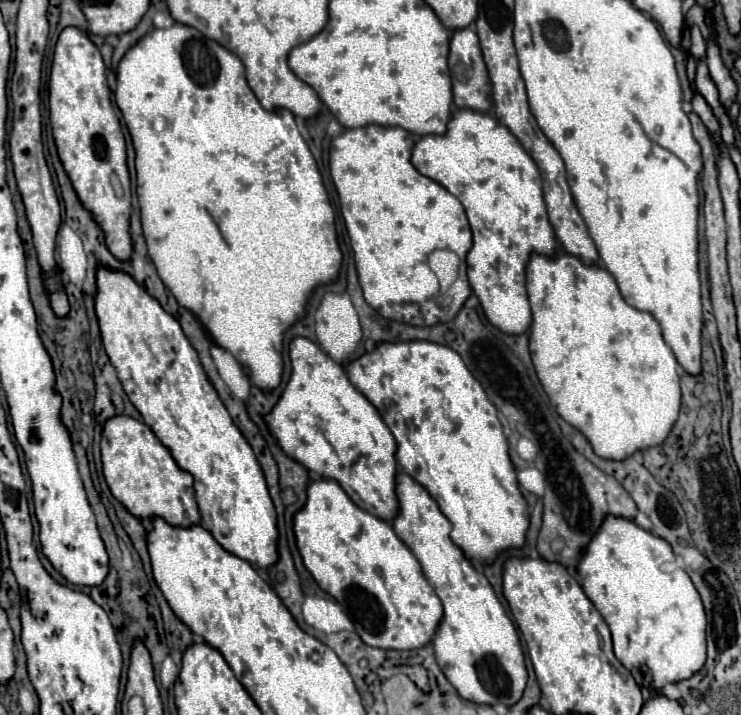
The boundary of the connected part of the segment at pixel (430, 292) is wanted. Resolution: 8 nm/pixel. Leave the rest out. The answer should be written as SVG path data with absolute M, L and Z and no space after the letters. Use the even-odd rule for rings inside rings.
M367 125L361 129L347 129L331 143L329 167L339 193L341 213L347 225L351 247L355 251L355 265L361 289L365 293L365 301L387 319L395 319L407 325L429 327L435 323L451 321L471 295L471 285L465 271L465 257L473 245L473 235L459 199L453 197L437 181L421 175L411 165L409 157L413 145L415 137L411 137L401 127ZM435 249L451 249L461 257L459 279L447 289L447 295L441 295L437 277L427 265L427 257Z

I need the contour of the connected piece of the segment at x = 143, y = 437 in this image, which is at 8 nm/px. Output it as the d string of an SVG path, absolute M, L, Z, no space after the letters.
M113 417L103 427L101 437L103 475L113 497L137 519L161 517L173 527L193 527L201 523L193 493L193 477L183 471L167 447L153 435L153 431L131 417Z

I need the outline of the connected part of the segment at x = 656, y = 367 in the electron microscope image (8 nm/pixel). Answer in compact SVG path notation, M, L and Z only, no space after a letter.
M557 253L553 257L543 257L543 255L533 255L529 265L527 265L527 293L529 293L529 303L531 303L531 311L533 311L533 323L531 323L531 335L529 335L529 349L531 349L531 359L537 371L537 377L551 401L551 405L557 409L557 413L575 429L579 429L587 441L591 443L593 451L603 457L603 459L611 459L611 461L623 461L627 457L631 457L635 451L641 449L649 449L649 447L657 447L661 445L667 435L671 433L677 417L679 417L679 407L681 407L681 389L679 389L679 363L673 355L673 351L667 347L667 343L663 341L661 335L661 327L659 323L653 319L651 313L633 309L631 305L627 305L619 293L619 287L615 283L615 279L611 277L609 271L605 271L599 265L585 265L579 257L569 255L569 253Z

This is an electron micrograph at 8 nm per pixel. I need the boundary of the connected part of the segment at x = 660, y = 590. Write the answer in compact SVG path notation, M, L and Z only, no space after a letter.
M607 517L605 525L597 531L597 537L593 537L589 549L585 549L579 563L579 577L583 581L583 589L611 629L615 657L633 675L639 687L655 691L661 691L669 683L679 683L683 679L693 677L705 665L707 657L707 619L701 605L701 597L689 581L689 575L679 565L671 565L673 561L675 553L667 541L661 541L661 537L647 533L635 521Z

